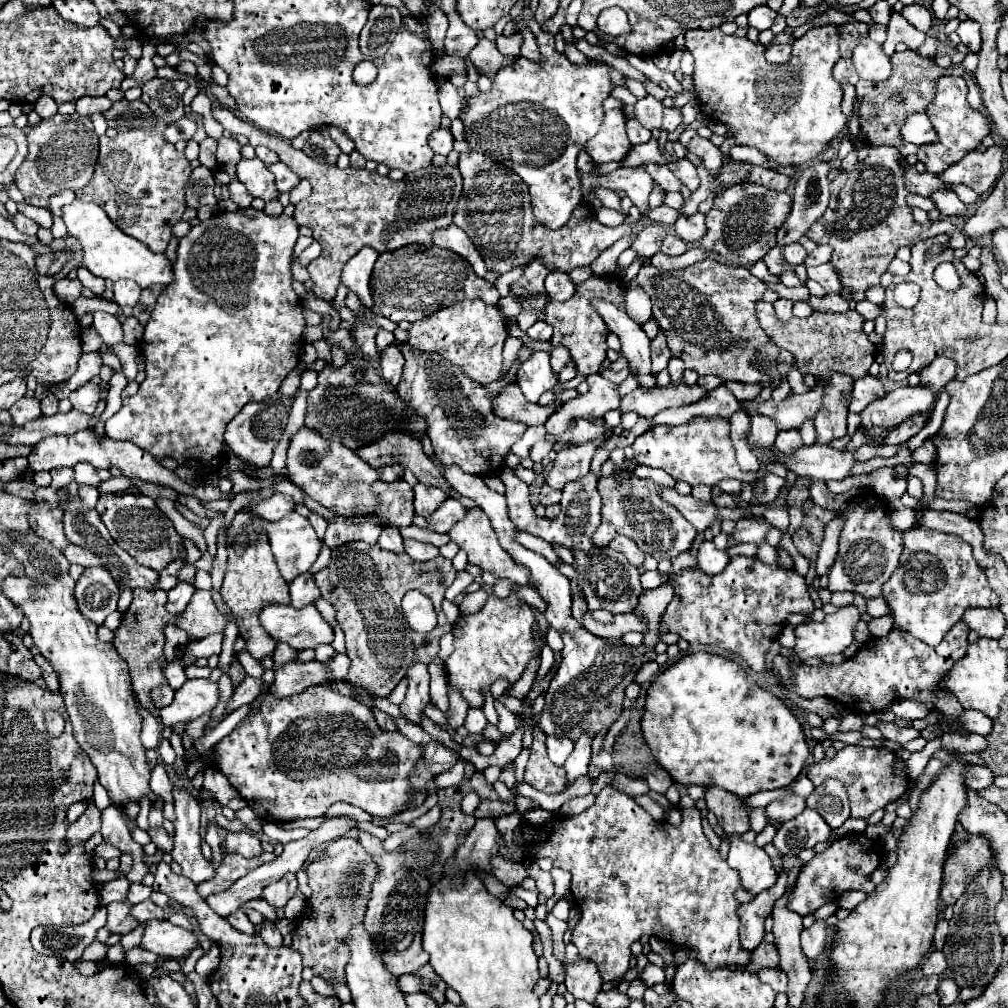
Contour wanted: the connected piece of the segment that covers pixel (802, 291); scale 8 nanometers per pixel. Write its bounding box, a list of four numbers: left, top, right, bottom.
[767,283,809,301]

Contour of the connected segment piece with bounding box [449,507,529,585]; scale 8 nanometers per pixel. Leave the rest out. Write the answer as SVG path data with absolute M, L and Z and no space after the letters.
M467 507L467 517L463 517L463 521L457 521L453 525L453 529L449 531L449 537L467 553L471 565L481 567L483 571L493 573L495 577L505 577L517 585L527 585L527 579L529 579L527 569L523 569L523 565L515 565L515 561L511 561L507 553L503 553L497 541L497 533L489 523L489 517L479 507Z

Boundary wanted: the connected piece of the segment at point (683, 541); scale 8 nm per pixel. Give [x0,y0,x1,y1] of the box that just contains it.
[593,471,697,561]

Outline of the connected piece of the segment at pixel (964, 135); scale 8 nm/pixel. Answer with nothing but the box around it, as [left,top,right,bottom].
[919,75,991,175]

